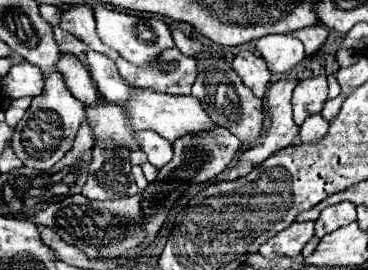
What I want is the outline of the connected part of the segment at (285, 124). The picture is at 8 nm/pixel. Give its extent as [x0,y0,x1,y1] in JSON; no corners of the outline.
[238,80,300,165]

